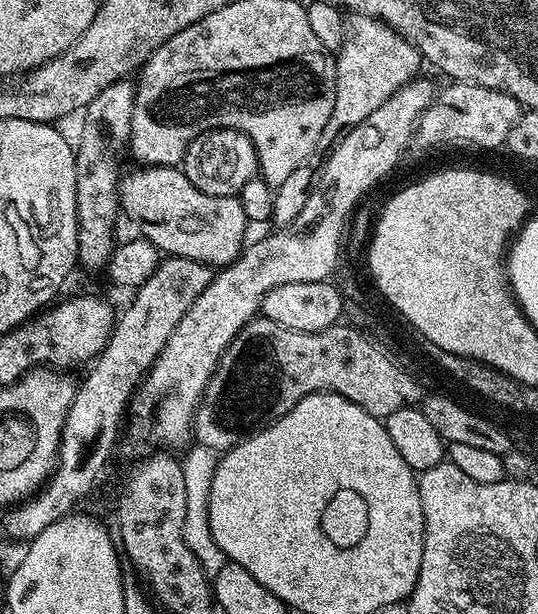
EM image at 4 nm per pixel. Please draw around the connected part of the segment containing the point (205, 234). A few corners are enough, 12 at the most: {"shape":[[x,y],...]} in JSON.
{"shape":[[178,166],[136,168],[119,197],[142,238],[215,269],[242,255],[236,196]]}

